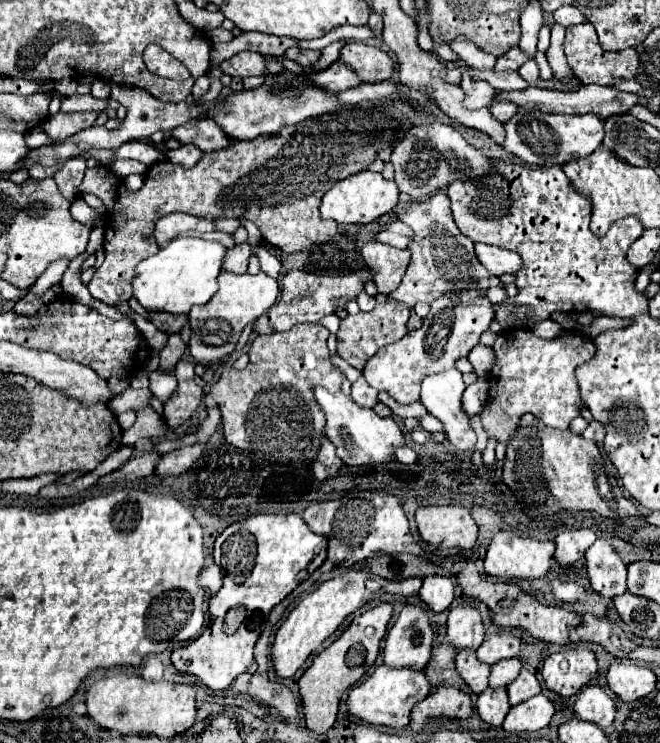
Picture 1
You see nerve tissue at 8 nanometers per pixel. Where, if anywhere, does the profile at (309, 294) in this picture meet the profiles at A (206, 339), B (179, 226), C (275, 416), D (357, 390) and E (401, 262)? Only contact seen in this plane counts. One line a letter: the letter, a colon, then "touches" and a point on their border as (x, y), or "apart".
A: touches (273, 304)
B: apart
C: touches (288, 329)
D: apart
E: touches (371, 271)

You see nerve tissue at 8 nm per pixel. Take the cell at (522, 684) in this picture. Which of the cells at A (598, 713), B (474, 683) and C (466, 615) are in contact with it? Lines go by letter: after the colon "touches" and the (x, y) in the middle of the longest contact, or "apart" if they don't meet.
A: apart
B: apart
C: apart

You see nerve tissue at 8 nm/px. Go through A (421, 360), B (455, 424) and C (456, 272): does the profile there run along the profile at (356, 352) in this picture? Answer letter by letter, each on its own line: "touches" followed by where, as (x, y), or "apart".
A: touches (380, 348)
B: apart
C: touches (401, 302)

